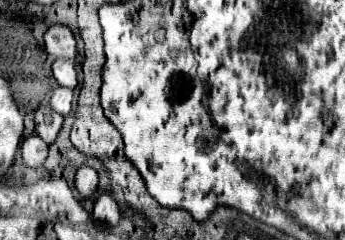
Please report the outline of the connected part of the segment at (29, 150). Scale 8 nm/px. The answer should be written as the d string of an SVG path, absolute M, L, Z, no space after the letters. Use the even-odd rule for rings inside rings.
M28 135L20 145L20 153L26 167L40 167L48 157L48 145L38 135Z

